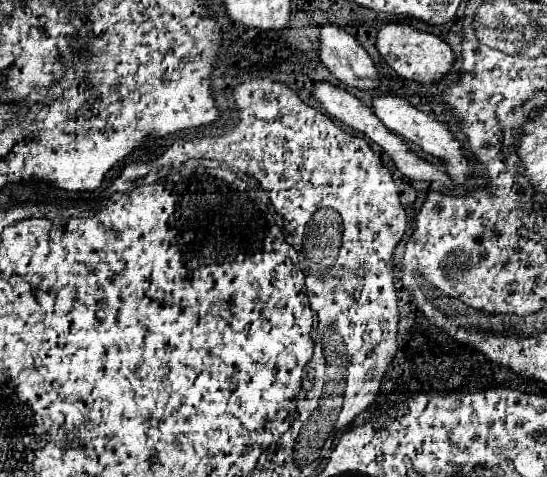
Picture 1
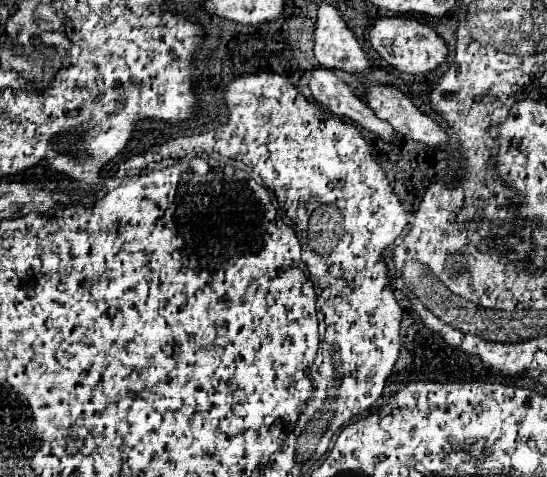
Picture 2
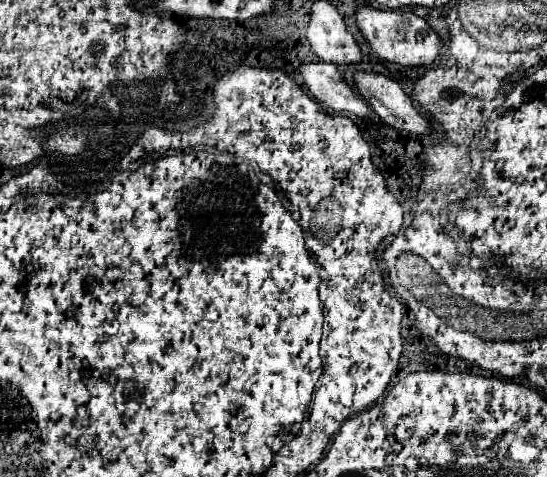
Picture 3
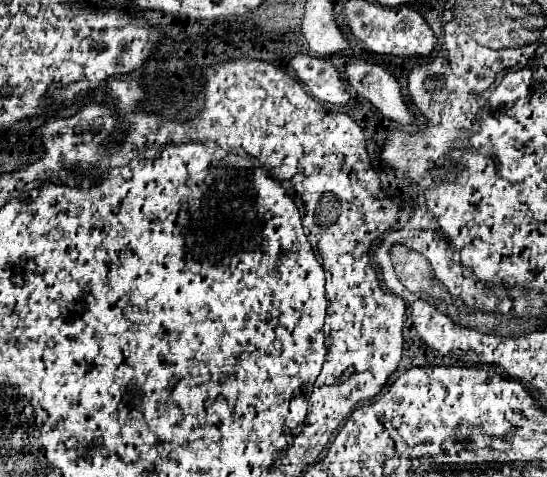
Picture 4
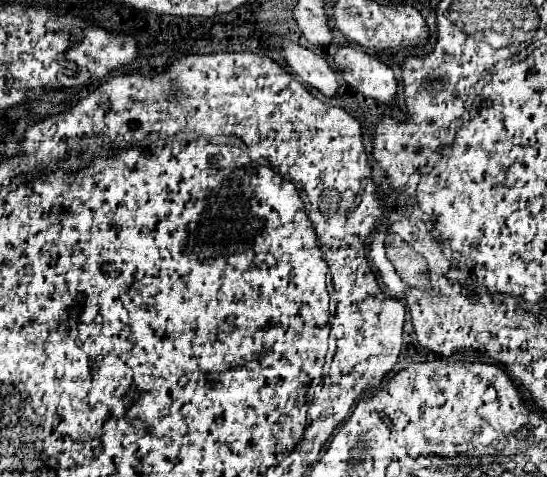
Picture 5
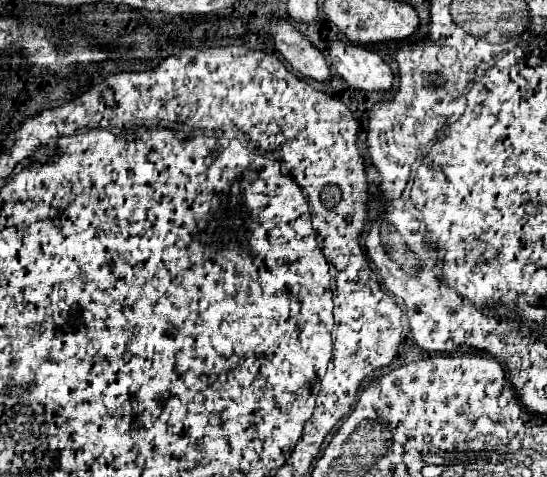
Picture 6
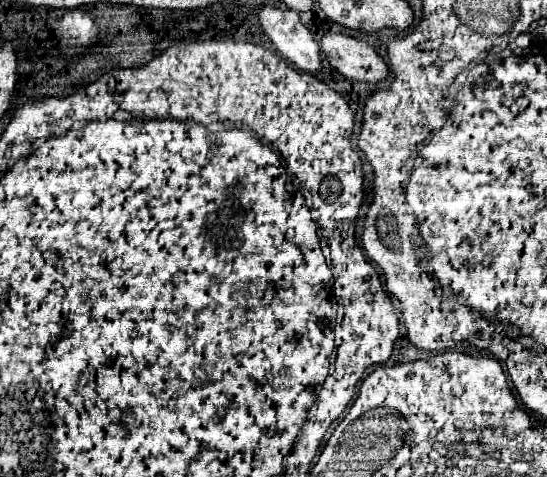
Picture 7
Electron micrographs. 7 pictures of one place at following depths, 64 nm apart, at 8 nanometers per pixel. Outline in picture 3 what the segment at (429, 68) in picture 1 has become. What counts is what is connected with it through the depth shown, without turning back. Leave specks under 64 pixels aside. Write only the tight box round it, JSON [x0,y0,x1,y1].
[356,8,442,66]

